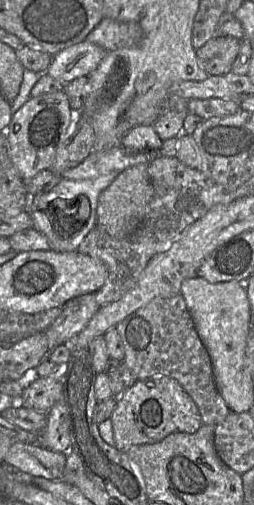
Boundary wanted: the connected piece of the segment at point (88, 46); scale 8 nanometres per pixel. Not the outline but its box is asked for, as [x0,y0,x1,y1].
[46,40,106,84]

